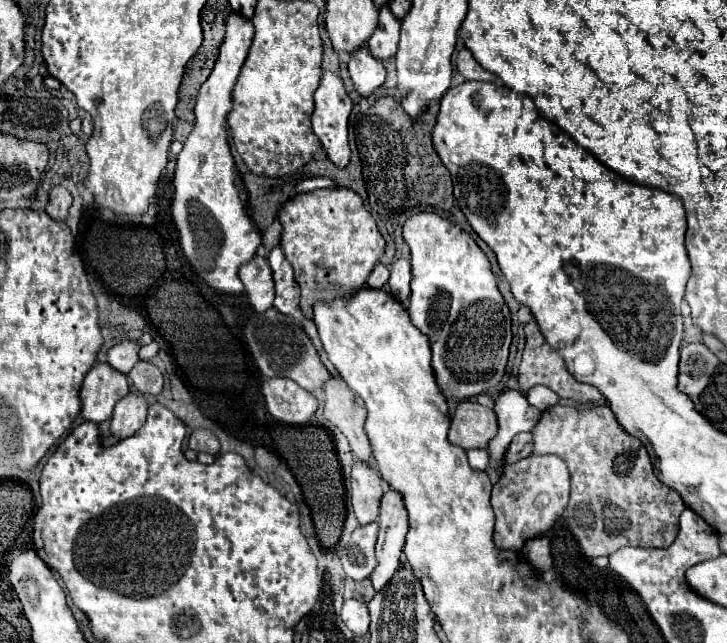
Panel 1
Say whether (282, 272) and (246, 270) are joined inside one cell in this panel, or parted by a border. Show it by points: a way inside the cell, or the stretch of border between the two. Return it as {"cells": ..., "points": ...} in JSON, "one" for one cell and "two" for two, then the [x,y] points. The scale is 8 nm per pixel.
{"cells":"two","points":[[268,259],[272,270],[272,279],[275,283],[276,292],[273,307]]}

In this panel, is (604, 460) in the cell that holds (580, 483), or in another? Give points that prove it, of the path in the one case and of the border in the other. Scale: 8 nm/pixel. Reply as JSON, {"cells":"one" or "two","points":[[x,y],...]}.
{"cells":"one","points":[[578,472]]}

